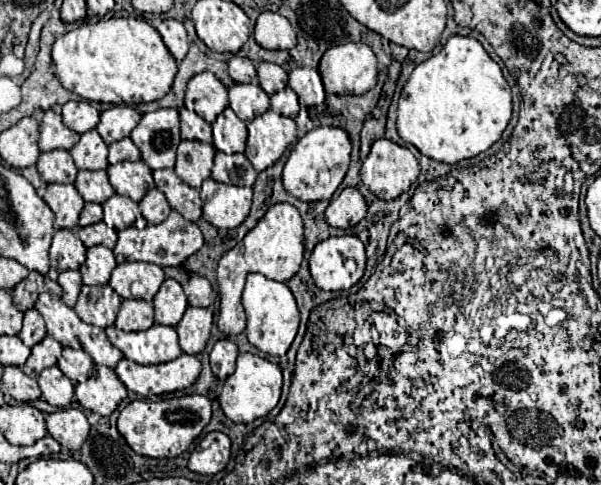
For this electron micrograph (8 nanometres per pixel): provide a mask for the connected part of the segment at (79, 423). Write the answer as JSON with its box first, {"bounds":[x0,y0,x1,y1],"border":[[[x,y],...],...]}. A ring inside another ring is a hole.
{"bounds":[47,409,89,451],"border":[[[61,409],[47,415],[47,431],[61,447],[75,451],[81,449],[89,435],[89,421],[79,409]]]}

